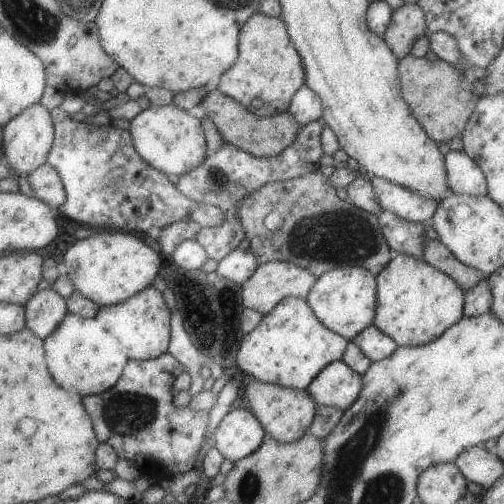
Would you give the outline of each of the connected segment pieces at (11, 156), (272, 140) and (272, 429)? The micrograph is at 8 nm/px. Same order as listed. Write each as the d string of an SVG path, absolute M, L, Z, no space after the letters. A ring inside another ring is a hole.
M40 102L24 108L18 116L10 118L10 121L3 127L4 152L6 152L6 162L16 172L17 176L22 174L30 175L36 168L40 168L46 163L46 158L50 153L55 138L53 119L48 108Z
M215 85L211 86L201 103L204 106L205 115L214 122L218 132L223 137L223 141L256 157L271 158L282 154L284 150L288 149L288 146L292 146L296 136L298 136L298 132L300 132L300 128L303 127L288 112L270 117L260 117L253 114L249 109L244 108L242 104L230 98L230 96L222 94Z
M253 378L246 386L246 398L250 404L249 410L262 424L267 435L282 443L300 440L302 436L309 433L319 407L306 390L285 388Z

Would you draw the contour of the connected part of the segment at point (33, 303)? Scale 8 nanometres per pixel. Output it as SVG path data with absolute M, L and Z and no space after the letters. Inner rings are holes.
M53 287L35 293L25 308L26 328L42 339L54 332L68 313L67 300Z

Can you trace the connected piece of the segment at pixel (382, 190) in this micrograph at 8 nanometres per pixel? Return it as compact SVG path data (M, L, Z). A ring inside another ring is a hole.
M373 177L371 184L382 211L386 210L400 216L402 220L423 223L433 218L436 213L439 200L422 198L418 196L418 192L414 194L408 188L398 186L382 177Z

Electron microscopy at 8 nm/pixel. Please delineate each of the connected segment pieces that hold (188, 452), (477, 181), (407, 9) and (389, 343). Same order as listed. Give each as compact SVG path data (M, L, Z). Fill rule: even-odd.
M169 353L149 360L127 360L122 377L113 388L100 395L84 396L82 404L90 414L94 433L99 443L110 444L120 459L132 460L144 475L186 474L195 468L198 454L203 448L204 434L208 427L208 411L192 411L189 407L174 408L174 382L182 372L188 372L180 360L175 360Z
M453 149L445 156L446 173L451 194L487 196L487 181L484 172L463 151Z
M406 3L393 11L385 42L398 60L410 55L414 44L427 33L425 14L420 6Z
M374 324L360 332L358 336L354 336L351 342L354 342L362 350L362 353L372 360L372 363L386 360L398 348L398 344L390 336L381 332Z

